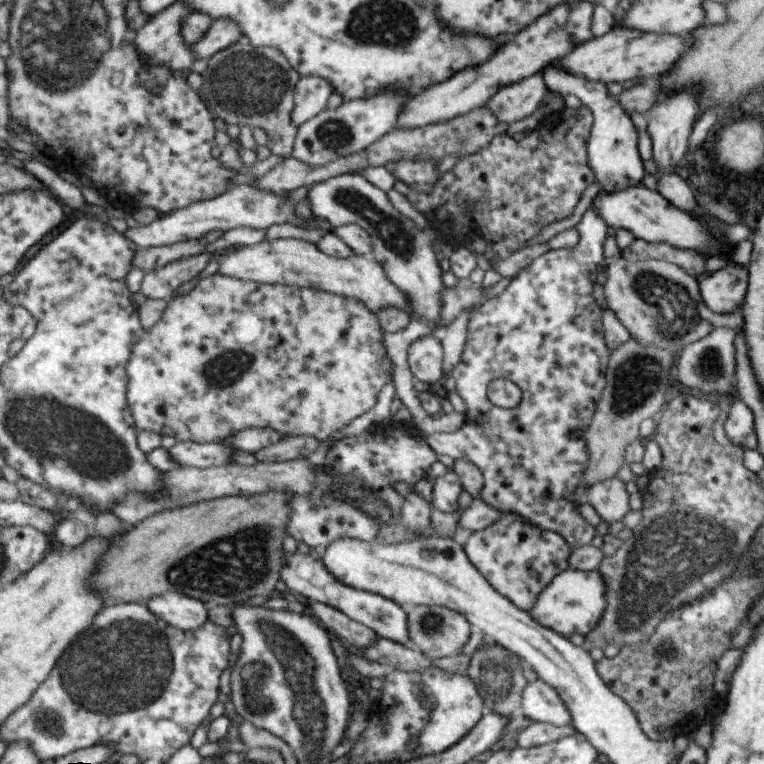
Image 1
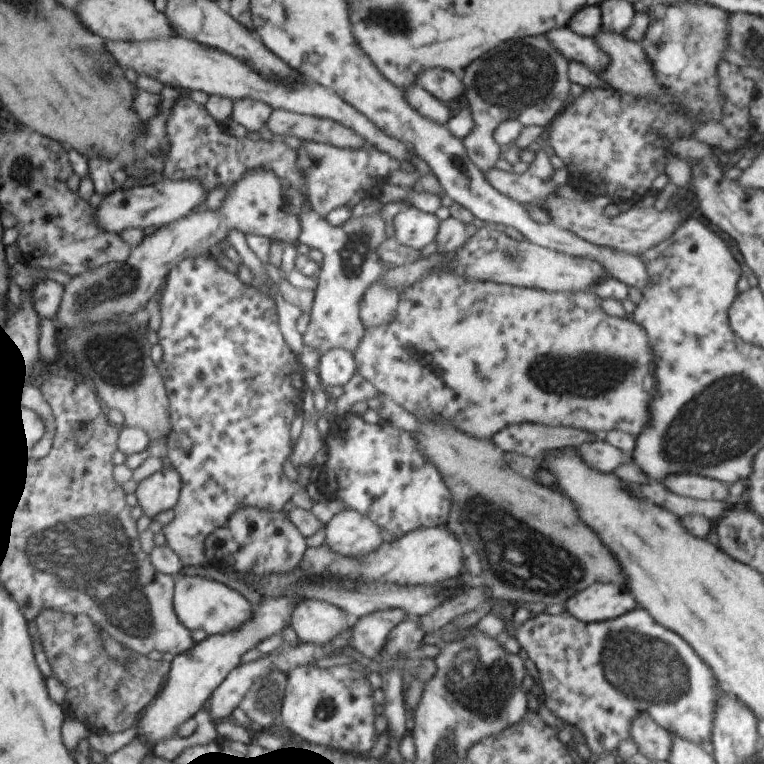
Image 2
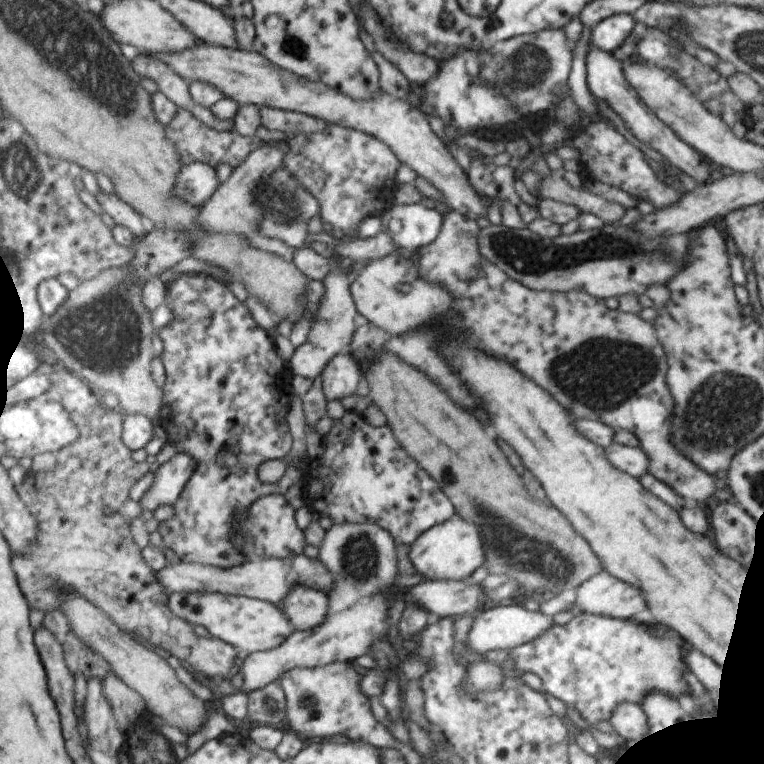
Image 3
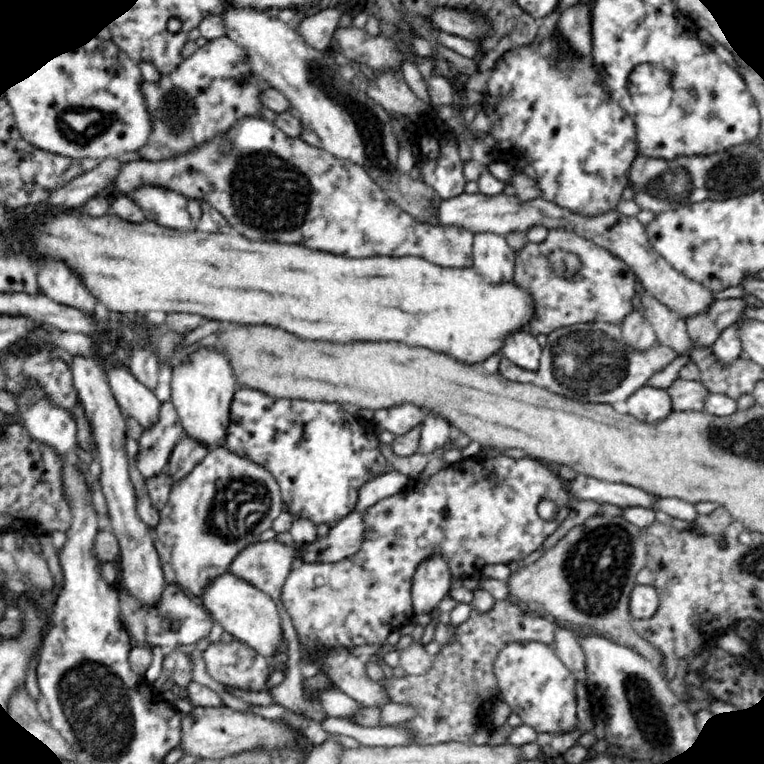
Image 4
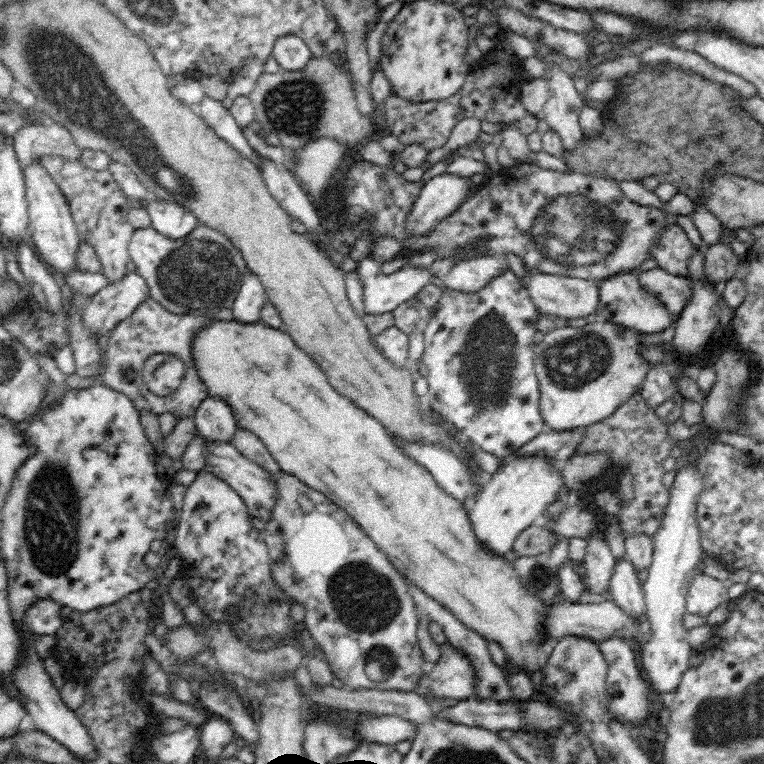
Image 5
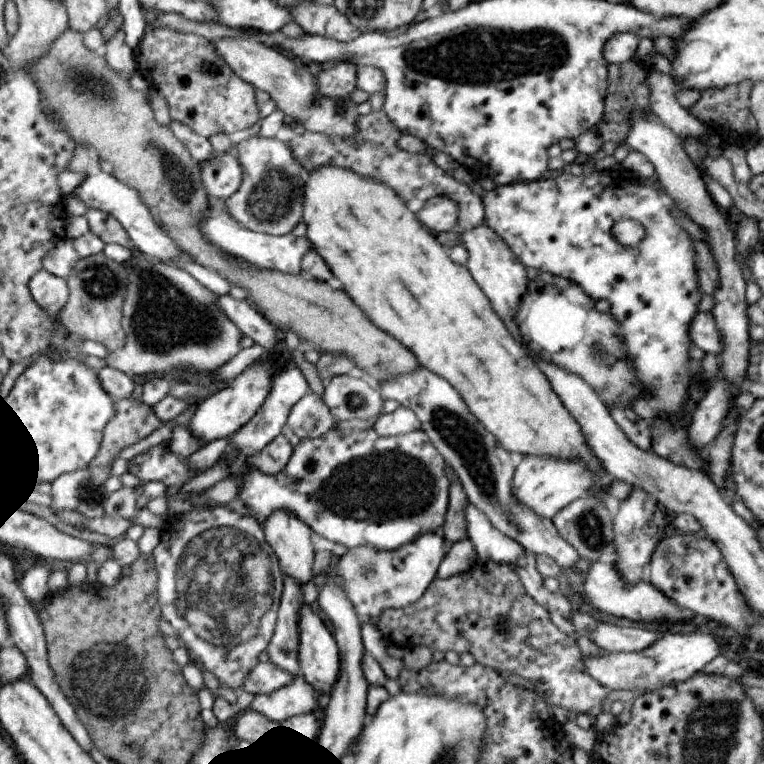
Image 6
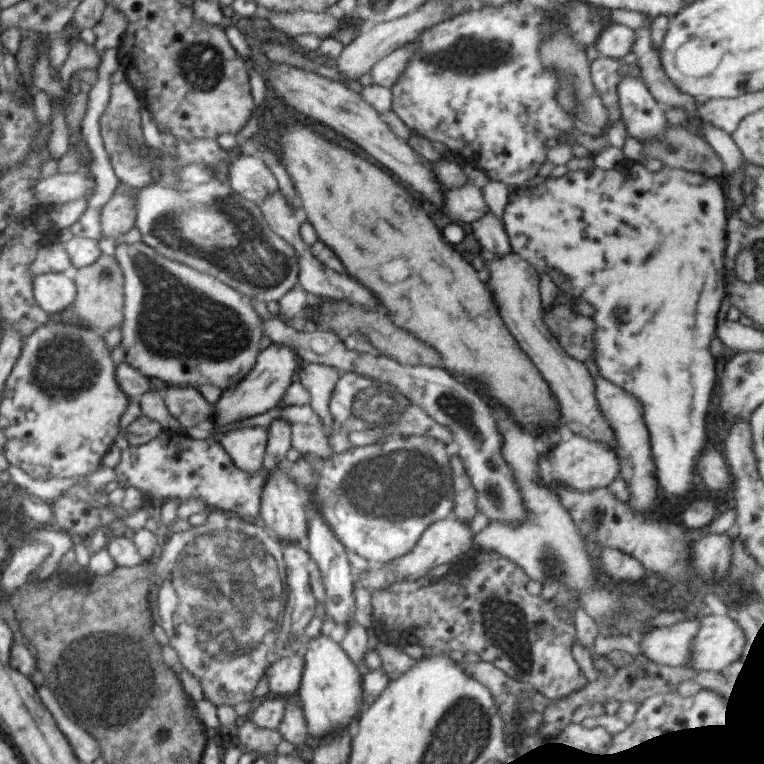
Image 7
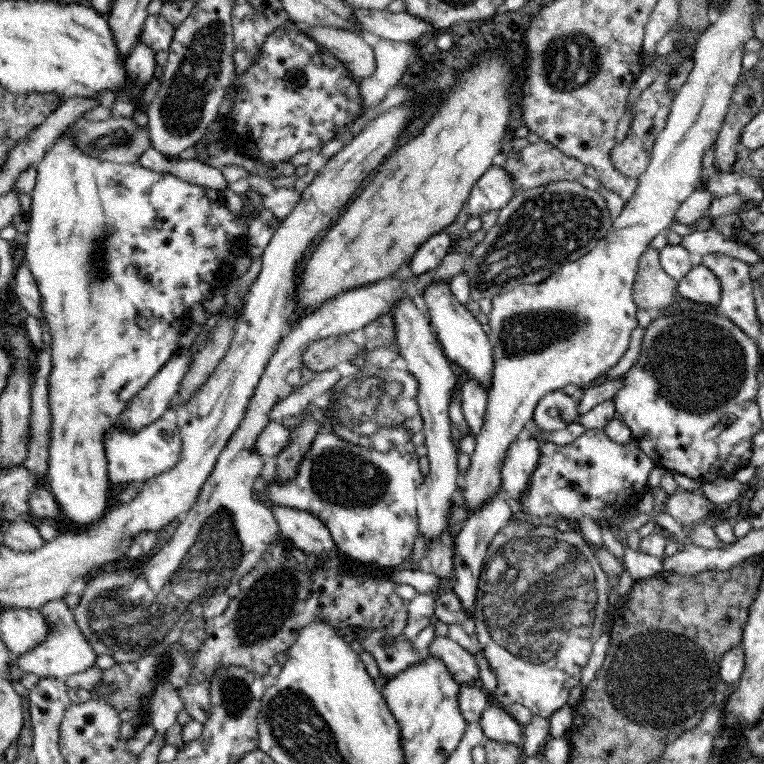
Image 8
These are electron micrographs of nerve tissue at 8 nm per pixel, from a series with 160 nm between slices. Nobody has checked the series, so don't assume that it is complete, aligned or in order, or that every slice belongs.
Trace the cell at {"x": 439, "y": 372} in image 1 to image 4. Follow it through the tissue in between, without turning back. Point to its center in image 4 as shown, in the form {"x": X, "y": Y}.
{"x": 399, "y": 420}

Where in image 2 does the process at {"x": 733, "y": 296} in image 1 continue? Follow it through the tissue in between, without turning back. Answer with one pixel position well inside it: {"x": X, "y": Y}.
{"x": 46, "y": 297}

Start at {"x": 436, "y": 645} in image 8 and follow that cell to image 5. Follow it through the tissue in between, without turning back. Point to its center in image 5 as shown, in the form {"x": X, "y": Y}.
{"x": 673, "y": 252}

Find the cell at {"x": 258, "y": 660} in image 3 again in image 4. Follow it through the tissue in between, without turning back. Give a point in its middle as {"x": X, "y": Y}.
{"x": 225, "y": 502}

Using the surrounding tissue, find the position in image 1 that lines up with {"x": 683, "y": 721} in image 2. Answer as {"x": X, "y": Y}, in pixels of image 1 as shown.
{"x": 80, "y": 721}

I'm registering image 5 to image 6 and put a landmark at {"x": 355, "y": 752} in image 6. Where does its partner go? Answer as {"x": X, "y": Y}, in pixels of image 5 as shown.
{"x": 752, "y": 357}

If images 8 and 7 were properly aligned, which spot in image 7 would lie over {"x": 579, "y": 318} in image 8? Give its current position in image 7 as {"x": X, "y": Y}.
{"x": 184, "y": 318}

